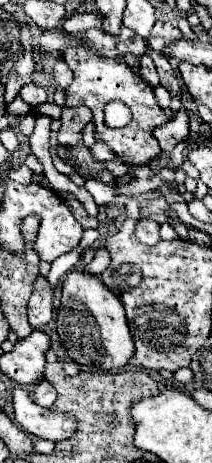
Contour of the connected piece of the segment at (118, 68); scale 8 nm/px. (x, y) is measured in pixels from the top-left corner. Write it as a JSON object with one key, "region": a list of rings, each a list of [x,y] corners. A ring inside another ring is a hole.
{"region":[[[81,42],[75,48],[65,50],[65,62],[73,70],[73,82],[65,90],[65,106],[87,106],[93,112],[93,124],[95,124],[95,138],[105,142],[117,156],[121,156],[123,164],[127,166],[143,166],[149,160],[157,158],[161,148],[157,140],[153,138],[153,130],[165,122],[169,122],[169,116],[165,110],[157,104],[153,88],[139,76],[135,74],[125,58],[103,58],[91,50],[91,44]],[[111,100],[121,100],[127,102],[127,106],[133,112],[133,120],[125,128],[107,128],[103,122],[103,106]]]}

